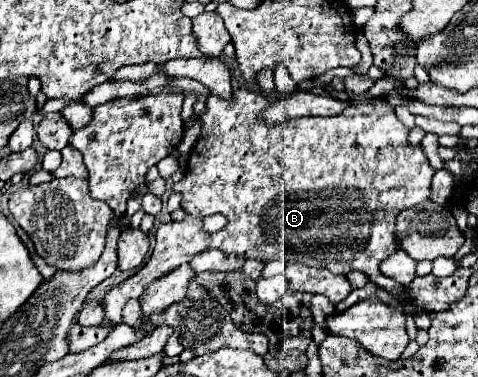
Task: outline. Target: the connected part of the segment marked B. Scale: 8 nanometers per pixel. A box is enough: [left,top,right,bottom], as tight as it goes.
[101,88,435,326]

